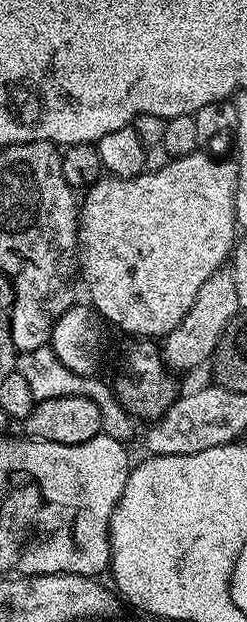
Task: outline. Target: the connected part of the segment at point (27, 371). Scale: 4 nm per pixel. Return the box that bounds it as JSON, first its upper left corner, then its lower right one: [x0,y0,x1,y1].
[18,346,138,445]

